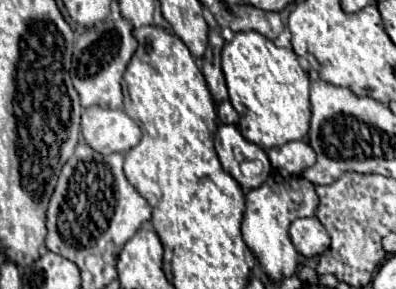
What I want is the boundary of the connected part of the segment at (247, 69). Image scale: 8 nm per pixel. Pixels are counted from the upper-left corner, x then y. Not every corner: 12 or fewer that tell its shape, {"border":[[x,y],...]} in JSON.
{"border":[[235,33],[221,61],[247,141],[307,137],[311,81],[291,49]]}

